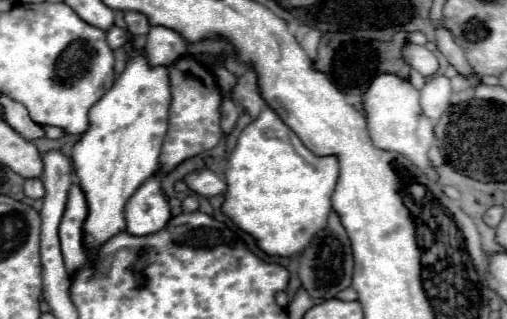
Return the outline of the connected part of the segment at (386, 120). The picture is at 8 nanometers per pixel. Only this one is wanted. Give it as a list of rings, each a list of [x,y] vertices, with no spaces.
[[[381,74],[371,82],[369,90],[363,94],[363,104],[367,110],[367,128],[373,144],[377,144],[377,148],[409,156],[409,160],[413,160],[413,164],[417,164],[421,172],[425,172],[433,180],[439,180],[439,172],[427,156],[435,140],[435,122],[423,116],[419,106],[419,90],[415,90],[409,80],[401,80],[393,74]]]

